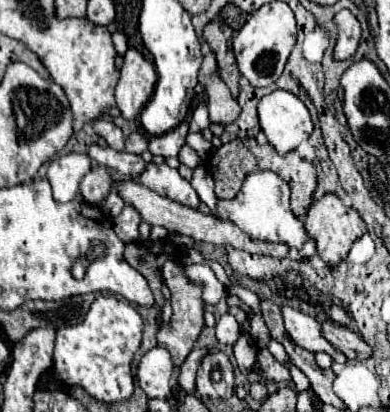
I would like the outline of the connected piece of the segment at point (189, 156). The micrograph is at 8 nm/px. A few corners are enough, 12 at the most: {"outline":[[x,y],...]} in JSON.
{"outline":[[182,147],[178,159],[190,169],[200,165],[200,157],[192,147]]}

